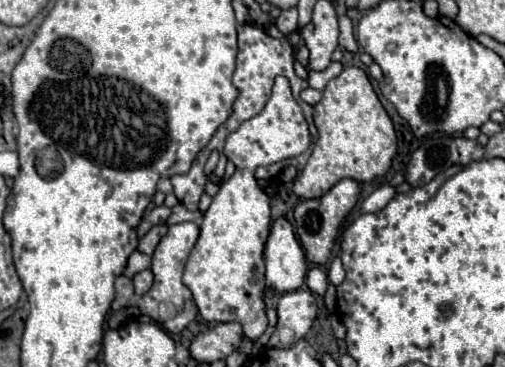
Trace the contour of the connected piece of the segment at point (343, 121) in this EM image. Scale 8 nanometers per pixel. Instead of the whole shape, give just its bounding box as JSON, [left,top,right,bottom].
[295,67,397,199]

